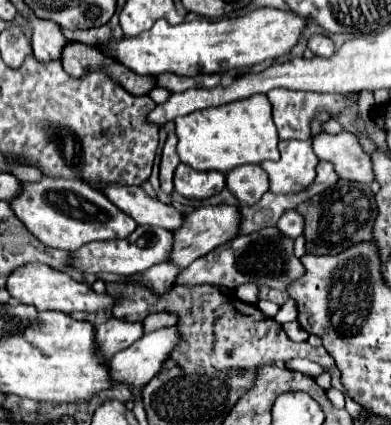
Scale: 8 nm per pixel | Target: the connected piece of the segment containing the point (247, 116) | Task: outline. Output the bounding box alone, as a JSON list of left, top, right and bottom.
[176,95,278,171]

